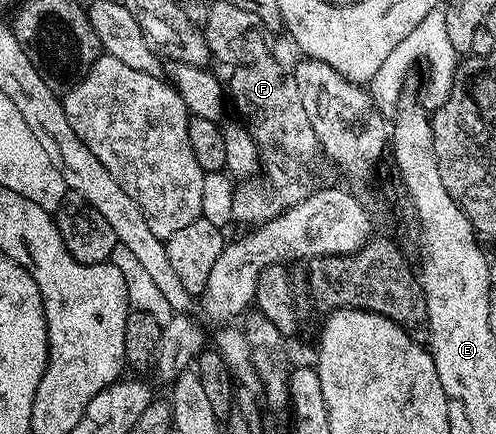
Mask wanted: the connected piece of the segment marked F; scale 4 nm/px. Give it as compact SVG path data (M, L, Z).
M258 58L241 66L231 76L230 86L234 89L234 102L239 112L250 117L250 137L262 153L260 166L266 169L270 190L262 186L235 185L231 216L235 223L261 224L271 222L315 189L314 161L320 158L320 147L316 132L312 132L312 120L308 120L308 112L304 112L293 73L274 58Z

